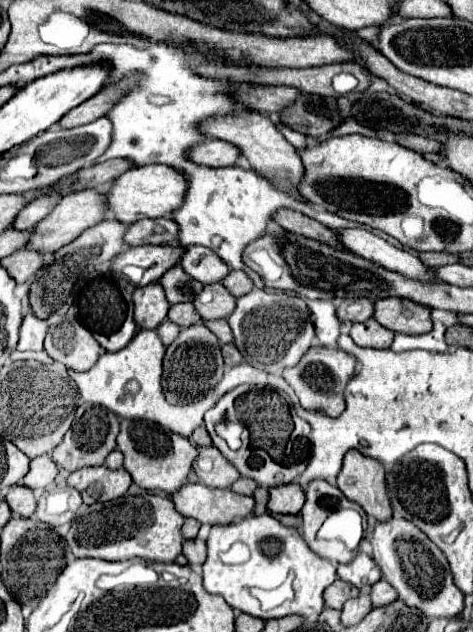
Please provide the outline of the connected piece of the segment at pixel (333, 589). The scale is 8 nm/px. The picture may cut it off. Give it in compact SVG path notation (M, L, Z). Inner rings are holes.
M336 579L330 587L326 587L324 591L324 601L326 601L326 607L332 607L332 609L342 609L342 605L352 599L356 595L356 589L340 579Z

